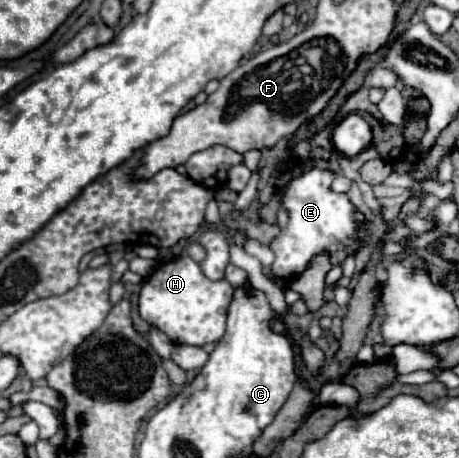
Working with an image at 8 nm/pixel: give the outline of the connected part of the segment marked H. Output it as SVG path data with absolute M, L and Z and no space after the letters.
M188 255L160 265L140 289L140 317L164 331L174 343L206 345L224 335L226 315L232 299L232 285L226 279L208 281L200 265Z

